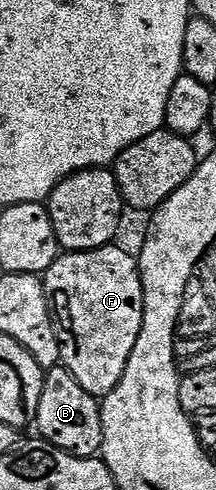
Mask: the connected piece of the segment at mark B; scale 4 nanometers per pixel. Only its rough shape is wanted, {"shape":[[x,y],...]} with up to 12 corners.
{"shape":[[62,364],[43,375],[34,425],[78,458],[102,451],[100,399]]}

